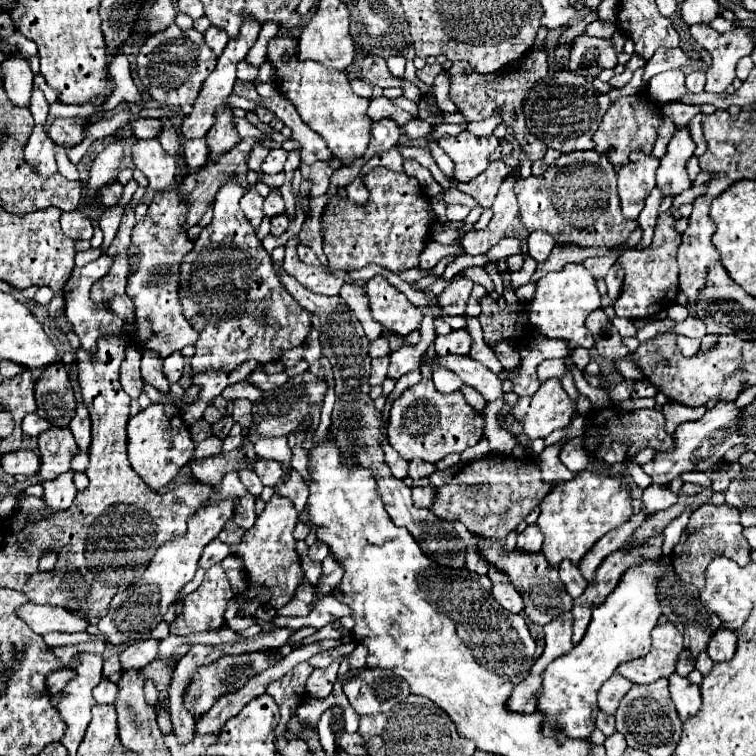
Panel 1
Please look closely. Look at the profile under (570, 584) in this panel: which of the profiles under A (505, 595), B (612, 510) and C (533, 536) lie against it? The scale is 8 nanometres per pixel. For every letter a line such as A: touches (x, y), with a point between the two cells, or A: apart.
A: apart
B: touches (570, 562)
C: apart

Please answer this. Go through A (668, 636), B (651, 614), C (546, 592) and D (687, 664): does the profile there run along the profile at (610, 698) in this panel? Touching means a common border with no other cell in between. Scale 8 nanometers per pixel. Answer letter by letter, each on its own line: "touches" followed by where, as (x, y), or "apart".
A: touches (624, 677)
B: touches (598, 691)
C: apart
D: apart

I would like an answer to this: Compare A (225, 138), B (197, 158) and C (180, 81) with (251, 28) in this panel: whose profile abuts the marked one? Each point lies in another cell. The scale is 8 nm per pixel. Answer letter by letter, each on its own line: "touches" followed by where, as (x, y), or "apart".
A: touches (214, 118)
B: touches (193, 138)
C: touches (206, 79)

